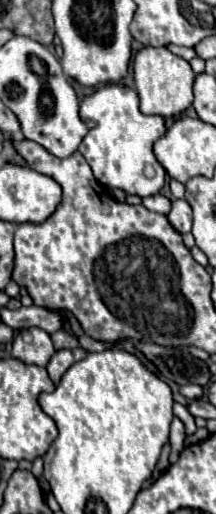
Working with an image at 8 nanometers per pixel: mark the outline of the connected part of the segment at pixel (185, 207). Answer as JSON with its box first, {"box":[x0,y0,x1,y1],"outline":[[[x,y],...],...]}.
{"box":[168,199,192,233],"outline":[[[186,199],[172,201],[172,211],[168,213],[168,219],[180,233],[188,233],[192,229],[192,207],[186,203]]]}

